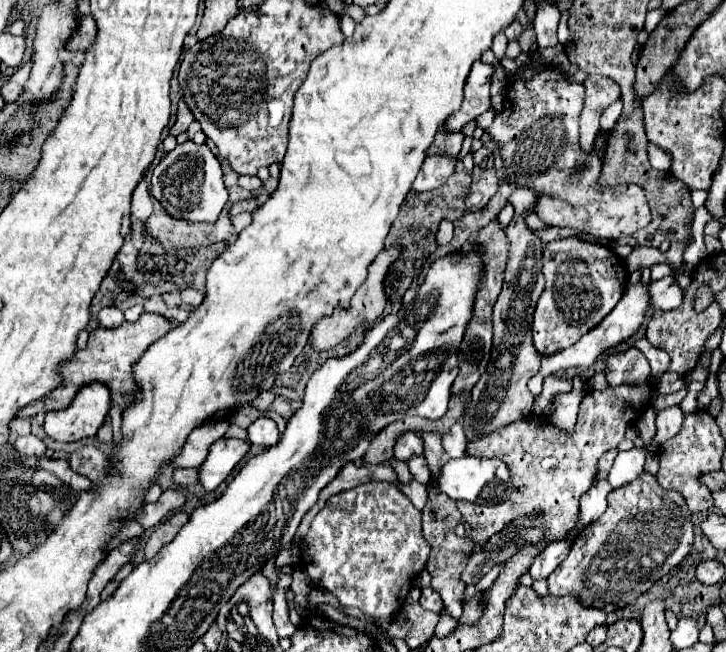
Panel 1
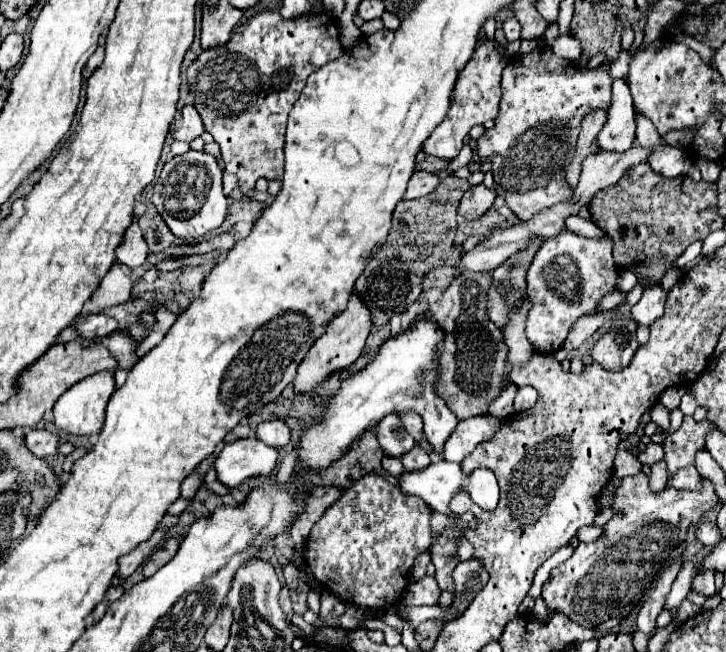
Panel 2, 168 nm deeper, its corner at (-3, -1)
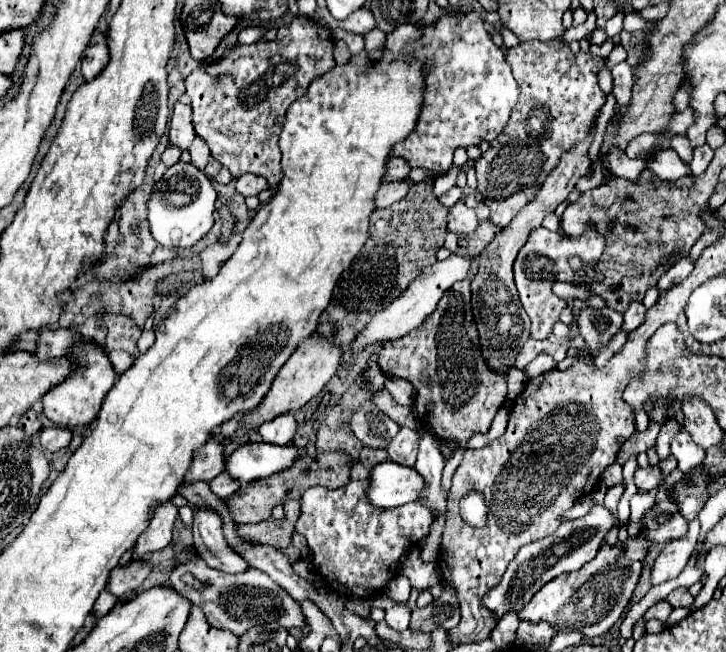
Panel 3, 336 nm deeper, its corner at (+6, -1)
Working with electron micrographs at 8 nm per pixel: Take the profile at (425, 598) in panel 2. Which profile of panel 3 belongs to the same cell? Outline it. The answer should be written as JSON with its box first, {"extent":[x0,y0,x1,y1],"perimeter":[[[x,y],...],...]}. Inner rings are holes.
{"extent":[401,545,439,589],"perimeter":[[[419,545],[409,549],[401,557],[401,573],[411,581],[413,589],[427,589],[439,583],[439,567],[437,563],[425,563],[419,559]]]}

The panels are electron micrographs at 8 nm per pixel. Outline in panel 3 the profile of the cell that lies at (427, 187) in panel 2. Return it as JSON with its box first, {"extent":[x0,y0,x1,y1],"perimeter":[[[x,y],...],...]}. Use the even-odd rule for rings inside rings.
{"extent":[375,181,411,207],"perimeter":[[[407,181],[383,183],[377,197],[375,197],[375,205],[377,207],[389,207],[389,205],[401,201],[409,193],[409,187],[411,187],[411,183],[407,183]]]}

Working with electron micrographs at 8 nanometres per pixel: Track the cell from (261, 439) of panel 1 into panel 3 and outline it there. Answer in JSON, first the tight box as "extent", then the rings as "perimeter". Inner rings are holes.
{"extent":[259,415,297,445],"perimeter":[[[279,415],[273,421],[267,421],[259,427],[259,433],[265,443],[271,445],[289,445],[293,441],[297,421],[293,415]]]}

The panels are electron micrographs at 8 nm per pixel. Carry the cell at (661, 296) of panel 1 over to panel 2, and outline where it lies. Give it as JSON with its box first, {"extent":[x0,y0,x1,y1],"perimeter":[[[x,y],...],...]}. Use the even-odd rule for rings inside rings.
{"extent":[632,285,668,327],"perimeter":[[[660,285],[644,289],[642,299],[632,307],[634,321],[638,325],[650,327],[658,317],[662,317],[664,305],[666,305],[666,297],[668,297],[668,293]]]}

